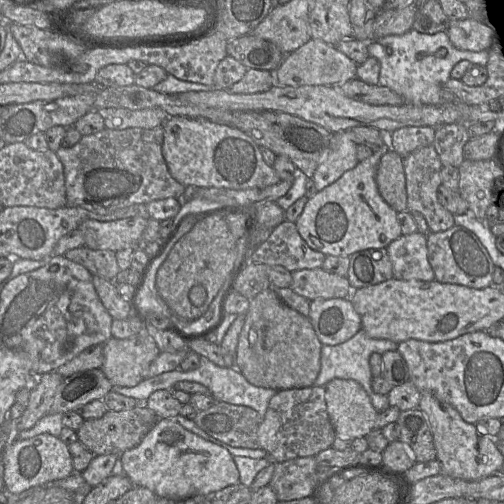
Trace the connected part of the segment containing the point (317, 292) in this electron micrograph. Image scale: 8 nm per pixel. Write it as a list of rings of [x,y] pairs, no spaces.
[[[322,267],[292,272],[290,289],[310,301],[347,298],[352,292],[347,277],[325,271]]]

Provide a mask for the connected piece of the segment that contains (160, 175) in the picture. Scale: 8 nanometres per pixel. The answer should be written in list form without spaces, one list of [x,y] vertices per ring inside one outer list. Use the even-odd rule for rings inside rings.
[[[162,126],[152,129],[127,128],[102,131],[82,136],[72,147],[60,147],[55,153],[63,165],[65,179],[66,205],[83,207],[89,211],[106,214],[133,204],[144,204],[165,199],[183,199],[185,186],[176,181],[170,174],[162,154],[164,130]]]

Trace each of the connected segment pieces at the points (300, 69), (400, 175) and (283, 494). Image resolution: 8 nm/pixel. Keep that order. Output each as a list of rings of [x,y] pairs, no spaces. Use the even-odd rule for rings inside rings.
[[[311,38],[304,45],[290,54],[285,54],[285,59],[276,69],[277,83],[280,86],[310,86],[310,85],[339,85],[357,77],[358,65],[335,46],[322,40]]]
[[[392,149],[380,159],[376,183],[383,199],[397,212],[407,210],[407,190],[403,157]]]
[[[299,457],[275,463],[269,486],[281,502],[309,497],[315,484],[316,468],[314,457]]]

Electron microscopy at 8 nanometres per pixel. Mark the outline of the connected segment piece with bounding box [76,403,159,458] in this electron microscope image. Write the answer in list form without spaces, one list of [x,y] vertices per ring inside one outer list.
[[[139,403],[130,410],[108,410],[99,419],[84,420],[76,432],[78,440],[95,456],[116,454],[120,458],[122,453],[138,446],[158,420],[159,417],[145,403]]]

